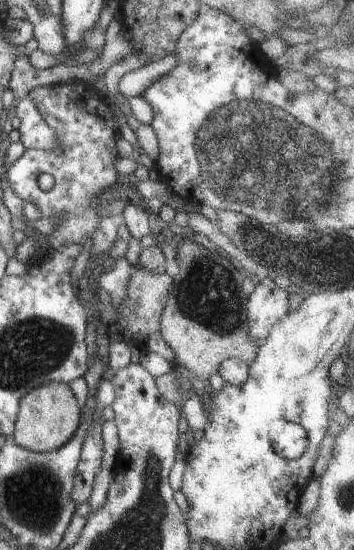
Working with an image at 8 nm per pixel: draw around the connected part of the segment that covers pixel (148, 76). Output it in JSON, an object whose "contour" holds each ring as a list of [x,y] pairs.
{"contour":[[[173,53],[165,55],[159,60],[147,63],[146,65],[125,73],[119,78],[117,90],[125,98],[135,96],[144,91],[153,81],[160,76],[167,74],[177,64]]]}

